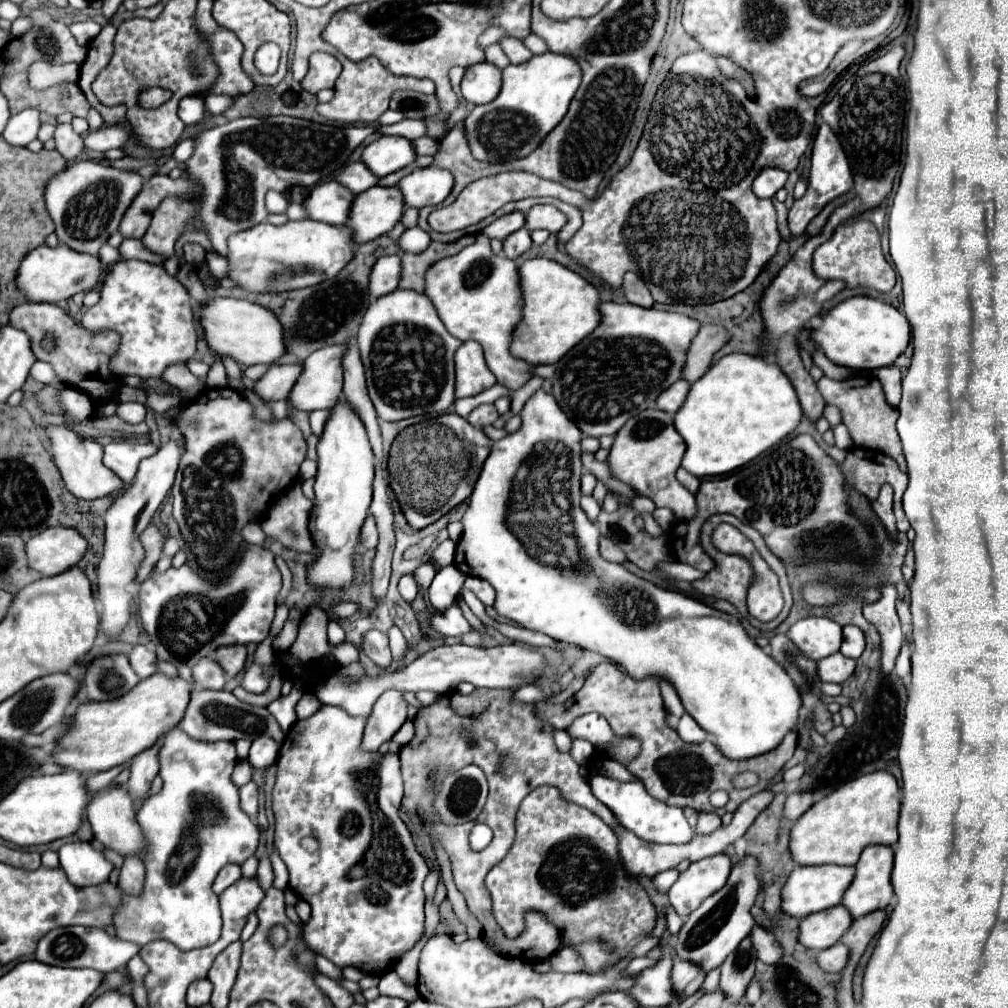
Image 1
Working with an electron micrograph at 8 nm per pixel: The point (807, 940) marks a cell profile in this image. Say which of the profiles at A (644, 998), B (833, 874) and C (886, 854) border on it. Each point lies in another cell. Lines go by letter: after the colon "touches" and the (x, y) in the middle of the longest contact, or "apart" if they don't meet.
A: apart
B: touches (821, 910)
C: touches (847, 911)

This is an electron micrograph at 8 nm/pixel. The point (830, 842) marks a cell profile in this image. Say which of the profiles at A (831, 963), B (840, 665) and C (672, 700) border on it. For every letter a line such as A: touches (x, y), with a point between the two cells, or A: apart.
A: apart
B: apart
C: apart

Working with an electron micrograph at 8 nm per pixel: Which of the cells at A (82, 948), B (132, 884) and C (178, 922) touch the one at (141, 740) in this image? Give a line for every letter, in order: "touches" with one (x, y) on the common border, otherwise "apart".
A: apart
B: apart
C: touches (168, 732)

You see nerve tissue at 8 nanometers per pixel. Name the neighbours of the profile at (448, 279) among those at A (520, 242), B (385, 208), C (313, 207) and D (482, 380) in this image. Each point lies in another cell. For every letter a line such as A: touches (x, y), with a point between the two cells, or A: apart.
A: touches (509, 258)
B: apart
C: apart
D: touches (483, 356)

